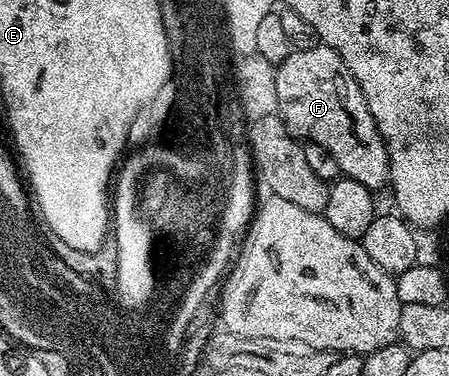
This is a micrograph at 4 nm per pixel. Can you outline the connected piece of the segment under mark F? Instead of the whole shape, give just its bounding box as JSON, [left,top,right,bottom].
[275,45,388,189]

